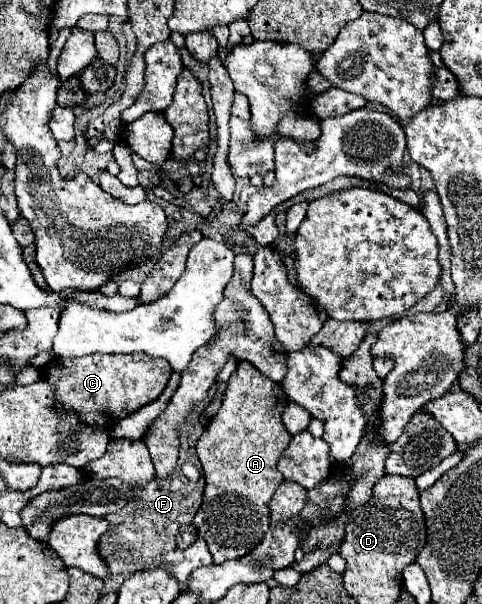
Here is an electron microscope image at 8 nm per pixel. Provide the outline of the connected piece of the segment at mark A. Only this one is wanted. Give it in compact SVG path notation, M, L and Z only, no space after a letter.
M238 363L236 373L230 377L222 407L202 433L202 437L196 443L196 453L202 463L206 489L204 489L204 501L194 517L194 527L200 537L206 539L208 549L214 557L214 563L224 563L228 559L240 559L246 553L250 553L264 537L264 533L270 527L270 511L268 501L272 499L278 485L284 481L282 473L276 471L278 459L286 445L290 443L292 435L286 431L282 423L282 411L288 405L288 397L282 391L278 383L262 375L254 365L250 363Z

